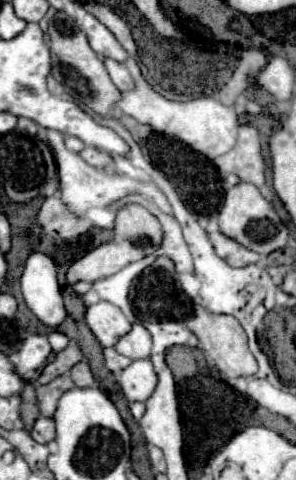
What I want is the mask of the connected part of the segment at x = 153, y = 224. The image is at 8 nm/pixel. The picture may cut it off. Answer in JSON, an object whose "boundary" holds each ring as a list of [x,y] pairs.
{"boundary":[[[129,204],[125,208],[121,208],[117,212],[117,220],[115,220],[115,238],[107,244],[101,244],[97,246],[95,250],[87,252],[83,258],[79,258],[69,270],[67,270],[67,282],[69,284],[77,284],[81,280],[87,280],[87,282],[97,282],[97,280],[103,280],[115,272],[119,272],[121,268],[125,268],[127,264],[131,262],[137,262],[149,254],[153,254],[163,242],[163,230],[161,230],[161,224],[159,220],[149,212],[145,210],[143,206],[139,204]]]}

